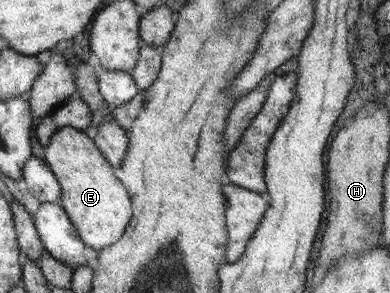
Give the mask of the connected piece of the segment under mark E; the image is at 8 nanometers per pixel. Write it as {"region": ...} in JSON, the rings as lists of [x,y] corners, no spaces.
{"region":[[[74,127],[60,128],[44,148],[44,160],[60,182],[60,204],[76,227],[80,239],[98,251],[116,243],[130,223],[132,202],[126,186],[118,181],[114,167],[93,139],[85,131]]]}

